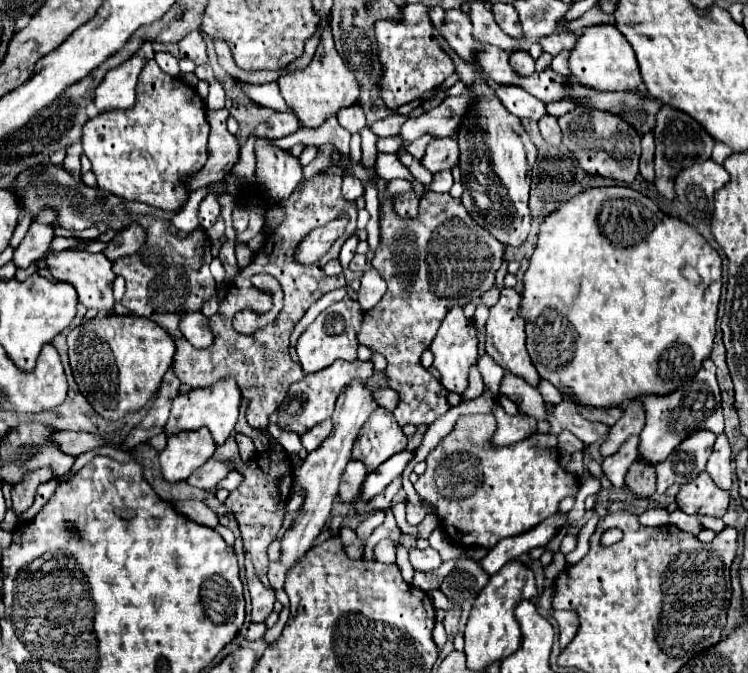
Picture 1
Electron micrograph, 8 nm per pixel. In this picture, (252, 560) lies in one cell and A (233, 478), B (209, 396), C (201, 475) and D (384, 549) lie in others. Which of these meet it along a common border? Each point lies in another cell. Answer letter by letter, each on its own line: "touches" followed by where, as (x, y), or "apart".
A: touches (240, 481)
B: touches (224, 441)
C: touches (223, 460)
D: apart

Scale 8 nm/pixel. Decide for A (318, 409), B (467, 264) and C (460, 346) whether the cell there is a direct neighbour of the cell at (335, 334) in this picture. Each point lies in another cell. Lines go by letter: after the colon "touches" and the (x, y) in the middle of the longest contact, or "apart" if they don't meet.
A: touches (331, 364)
B: touches (358, 328)
C: apart

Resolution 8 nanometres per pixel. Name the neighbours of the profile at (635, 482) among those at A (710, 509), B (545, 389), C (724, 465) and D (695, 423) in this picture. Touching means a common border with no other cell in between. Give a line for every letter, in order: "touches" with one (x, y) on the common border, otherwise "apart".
A: apart
B: apart
C: apart
D: touches (644, 463)

